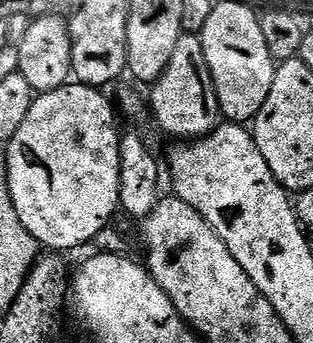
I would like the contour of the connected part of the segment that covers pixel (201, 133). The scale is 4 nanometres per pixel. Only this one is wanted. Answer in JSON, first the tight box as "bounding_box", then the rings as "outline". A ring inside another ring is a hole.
{"bounding_box":[149,33,221,141],"outline":[[[184,33],[173,49],[173,57],[161,78],[150,88],[149,107],[155,110],[159,127],[175,141],[198,141],[211,134],[221,122],[217,89],[209,61],[205,61],[203,40],[198,34]]]}

